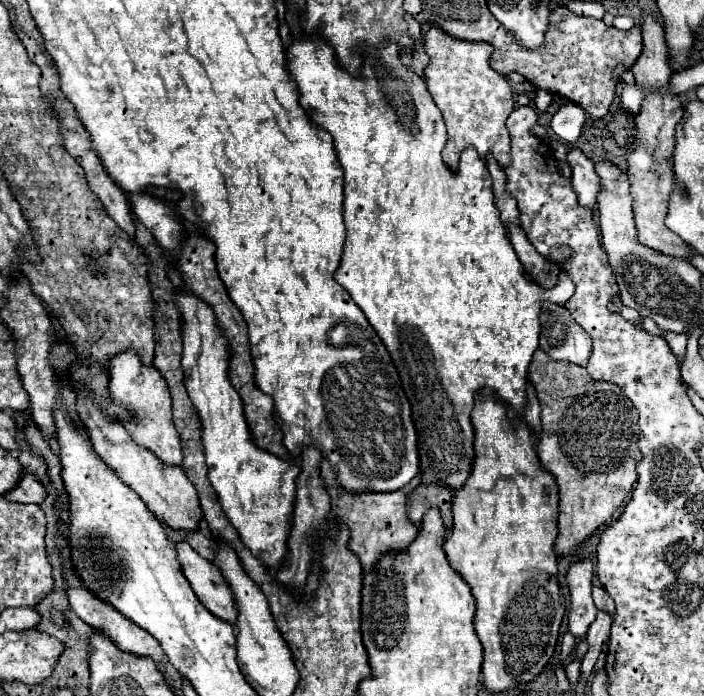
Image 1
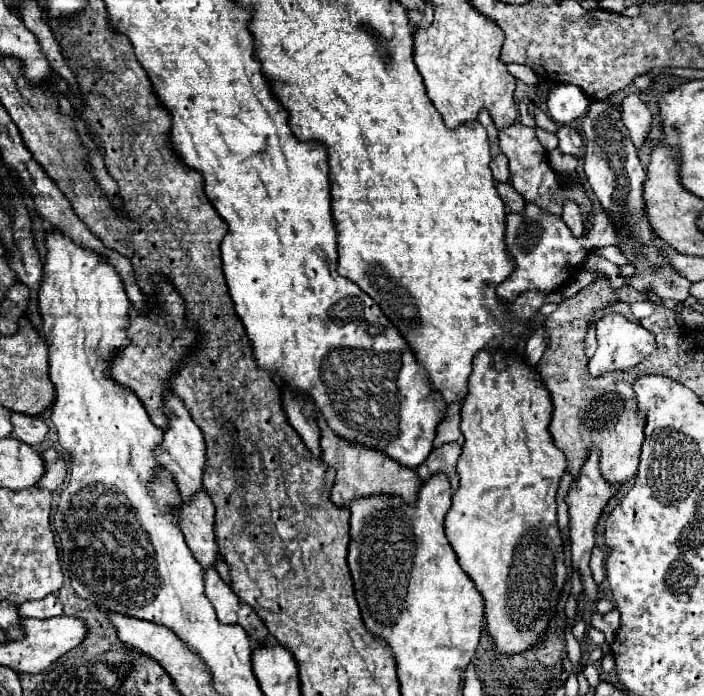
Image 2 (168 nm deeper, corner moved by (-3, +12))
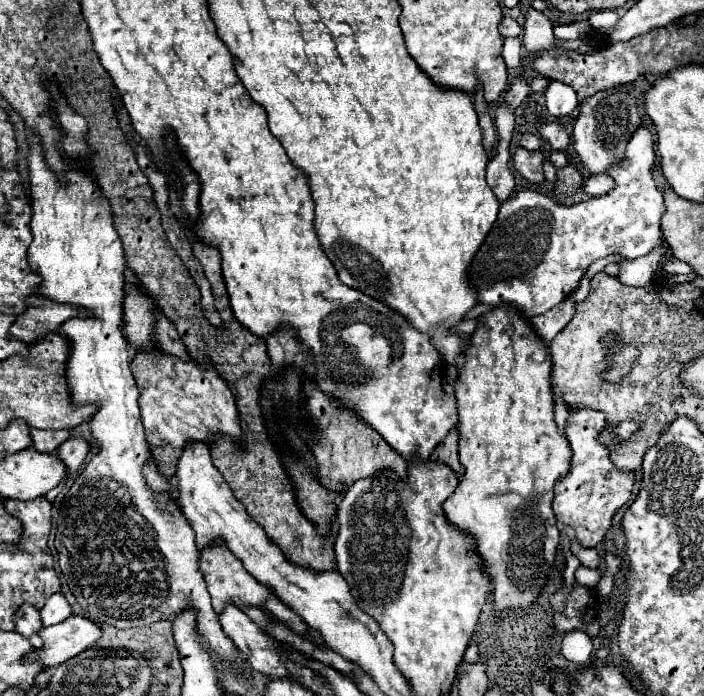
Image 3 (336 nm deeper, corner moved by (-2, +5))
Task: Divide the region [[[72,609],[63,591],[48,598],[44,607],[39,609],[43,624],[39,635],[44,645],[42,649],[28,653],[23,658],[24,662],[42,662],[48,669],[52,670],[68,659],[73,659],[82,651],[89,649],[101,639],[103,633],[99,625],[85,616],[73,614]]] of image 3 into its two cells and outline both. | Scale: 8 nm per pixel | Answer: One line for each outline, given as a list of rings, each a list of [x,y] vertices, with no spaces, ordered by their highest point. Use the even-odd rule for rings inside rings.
[[[63,591],[55,593],[55,595],[48,598],[44,607],[39,609],[43,626],[51,626],[64,622],[65,619],[73,615],[72,609]]]
[[[73,614],[62,623],[42,626],[39,632],[44,643],[42,649],[28,653],[23,660],[45,663],[52,670],[89,649],[101,639],[102,634],[97,623],[85,616]]]

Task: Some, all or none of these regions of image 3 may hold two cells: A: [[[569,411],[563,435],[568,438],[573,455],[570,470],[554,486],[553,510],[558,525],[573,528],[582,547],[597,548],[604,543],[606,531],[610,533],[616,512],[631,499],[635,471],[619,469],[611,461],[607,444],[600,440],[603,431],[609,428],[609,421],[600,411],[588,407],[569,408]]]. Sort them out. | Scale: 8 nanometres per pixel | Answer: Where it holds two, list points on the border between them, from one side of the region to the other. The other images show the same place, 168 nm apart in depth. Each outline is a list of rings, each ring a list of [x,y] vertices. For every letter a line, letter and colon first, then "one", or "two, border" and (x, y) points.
A: one

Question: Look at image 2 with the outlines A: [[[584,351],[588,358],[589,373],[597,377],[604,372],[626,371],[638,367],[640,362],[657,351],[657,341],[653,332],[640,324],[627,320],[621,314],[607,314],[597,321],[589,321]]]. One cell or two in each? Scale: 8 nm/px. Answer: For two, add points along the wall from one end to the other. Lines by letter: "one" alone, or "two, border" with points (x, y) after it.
A: two, border (596, 321), (595, 338), (597, 344), (593, 355), (588, 359)

